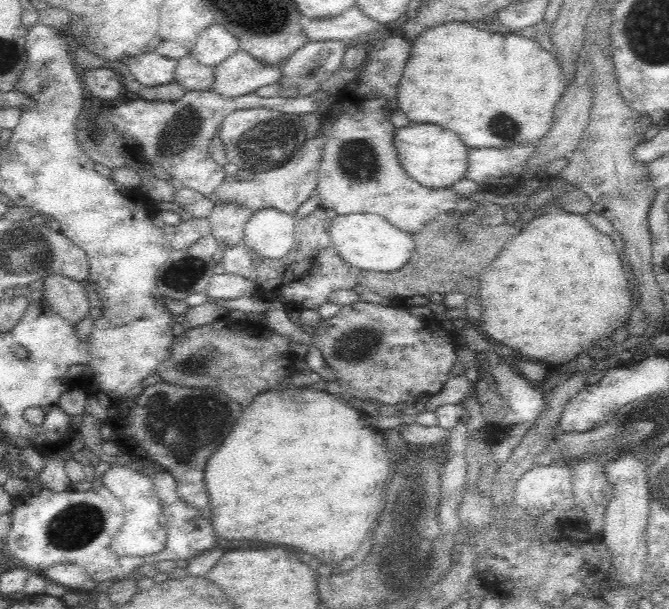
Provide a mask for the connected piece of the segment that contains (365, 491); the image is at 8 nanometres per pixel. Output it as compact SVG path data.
M288 388L282 392L262 392L254 398L254 402L242 412L242 416L236 420L232 432L226 436L226 440L214 450L210 455L207 465L204 469L205 487L208 491L208 511L211 514L211 525L217 532L220 542L229 542L232 539L240 540L258 540L258 542L274 542L282 546L294 546L304 552L310 552L320 560L322 564L341 564L344 558L352 556L358 551L360 544L365 542L366 534L373 530L378 512L380 512L380 502L384 498L386 482L390 480L390 462L388 462L388 453L386 452L386 443L382 438L382 430L368 428L362 420L362 412L358 408L352 408L353 404L342 402L342 398L312 390L312 388Z

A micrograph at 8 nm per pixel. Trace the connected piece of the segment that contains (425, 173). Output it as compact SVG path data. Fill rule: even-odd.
M408 124L396 129L393 143L404 171L422 186L443 189L465 176L469 148L451 130L433 124Z

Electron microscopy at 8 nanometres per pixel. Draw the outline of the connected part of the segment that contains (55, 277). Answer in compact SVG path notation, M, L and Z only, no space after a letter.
M52 274L44 279L43 296L52 311L77 325L91 310L89 292L85 284L64 274Z

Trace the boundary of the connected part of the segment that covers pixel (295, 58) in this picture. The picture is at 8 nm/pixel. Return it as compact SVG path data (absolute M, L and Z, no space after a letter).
M306 41L304 46L288 58L280 66L282 71L279 85L284 87L289 95L312 96L321 90L322 82L326 82L331 74L334 74L341 67L341 62L348 48L348 43L342 41Z

